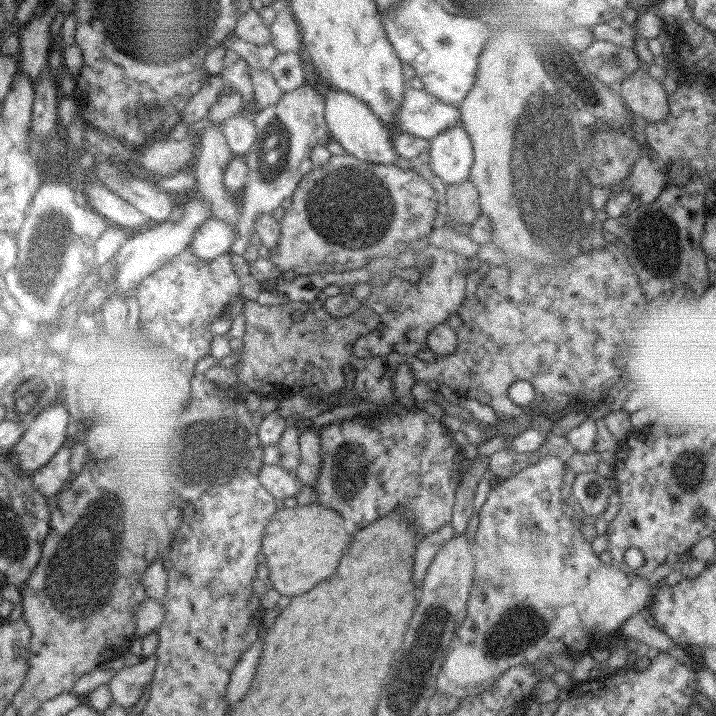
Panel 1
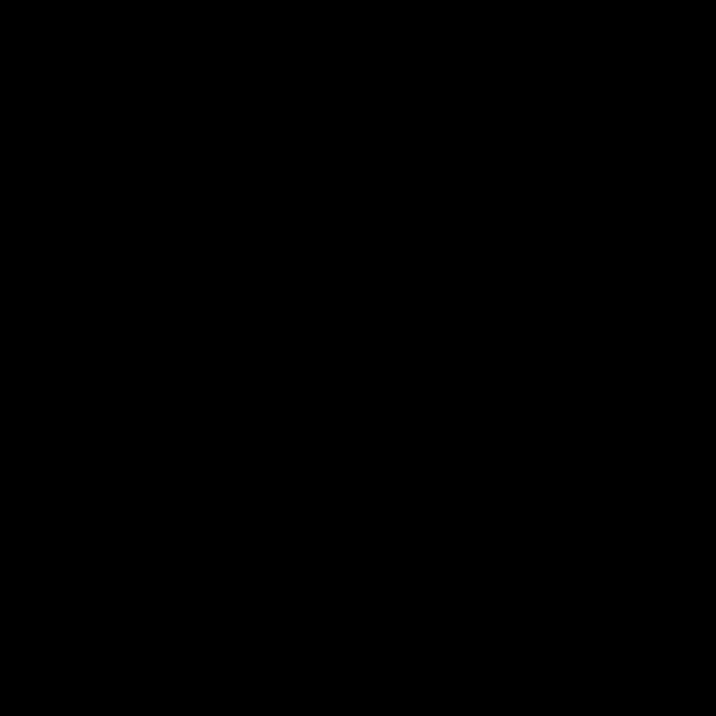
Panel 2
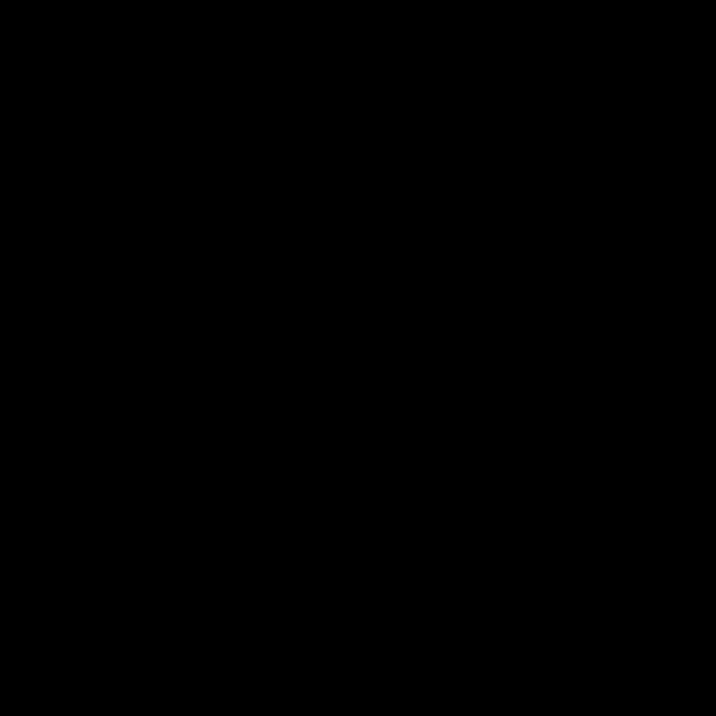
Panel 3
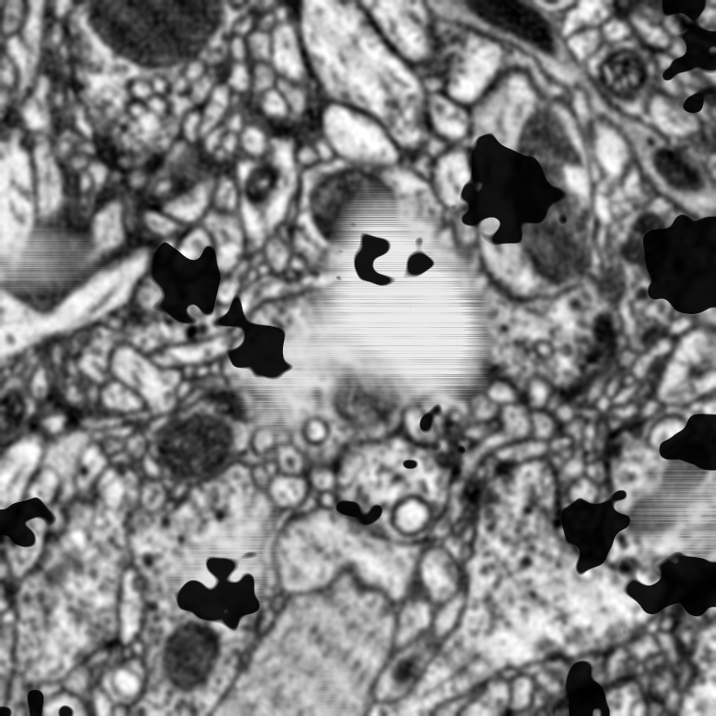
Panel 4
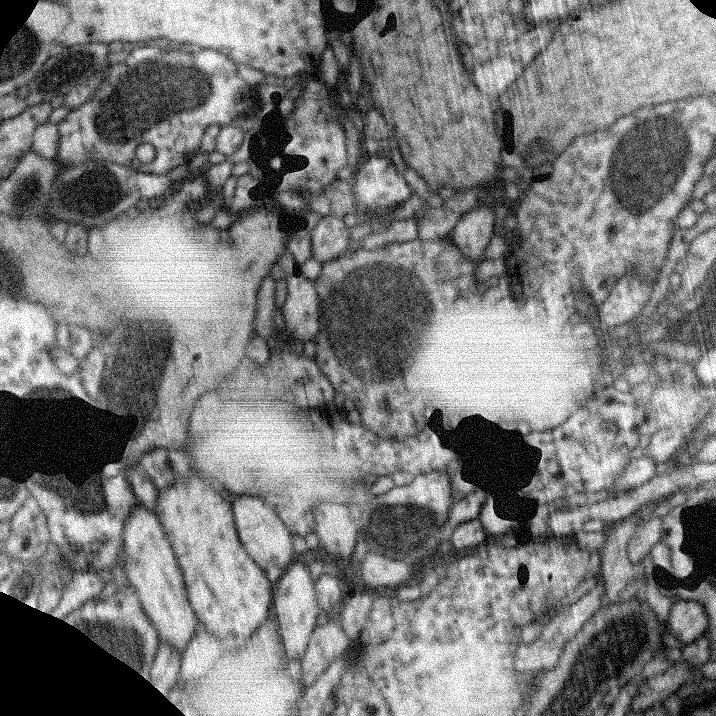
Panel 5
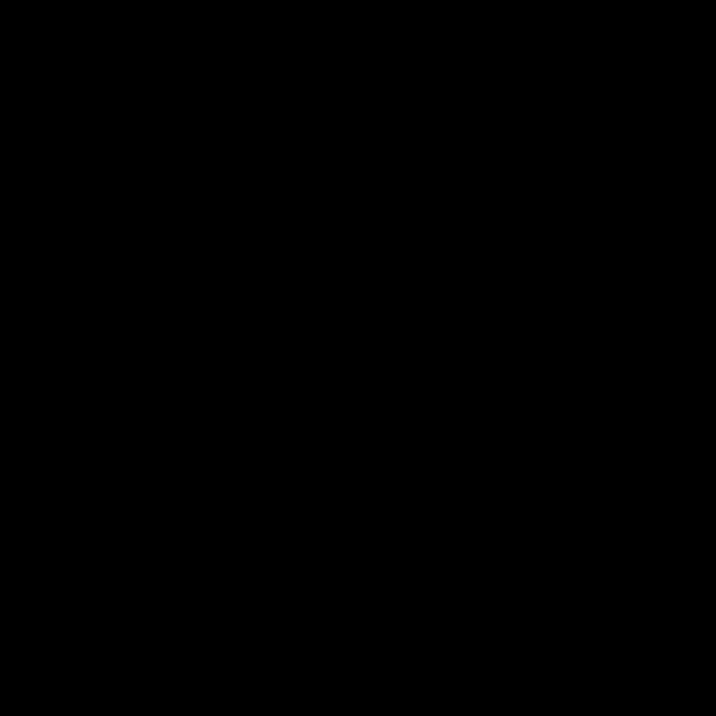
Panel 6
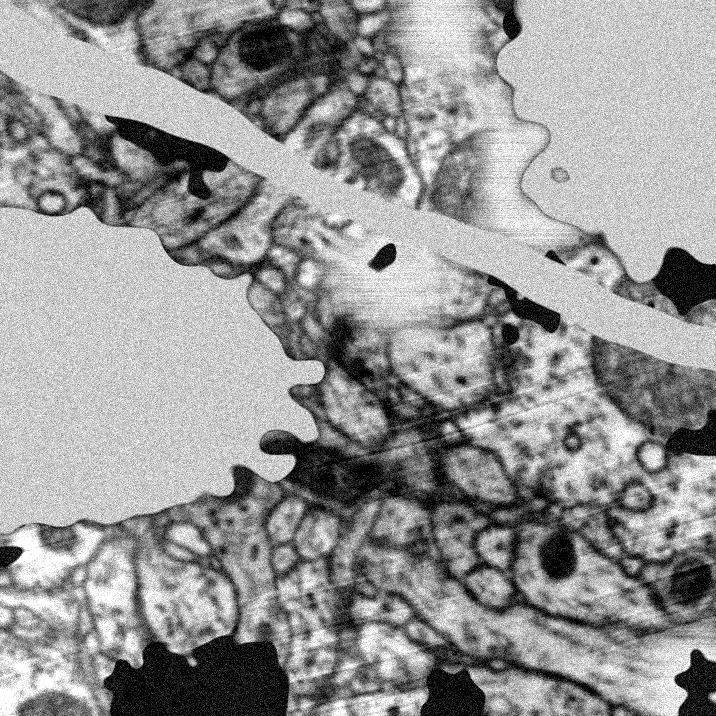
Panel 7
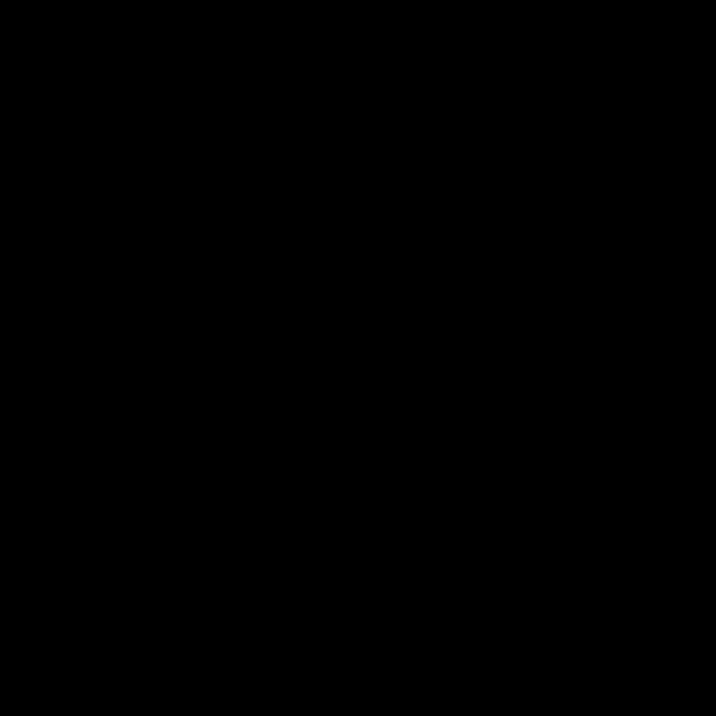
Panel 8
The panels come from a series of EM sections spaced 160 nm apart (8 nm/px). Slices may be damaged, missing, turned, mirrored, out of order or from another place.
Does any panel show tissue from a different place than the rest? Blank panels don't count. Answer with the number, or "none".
7

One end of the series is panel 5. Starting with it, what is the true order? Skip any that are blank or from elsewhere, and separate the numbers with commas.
5, 4, 1

